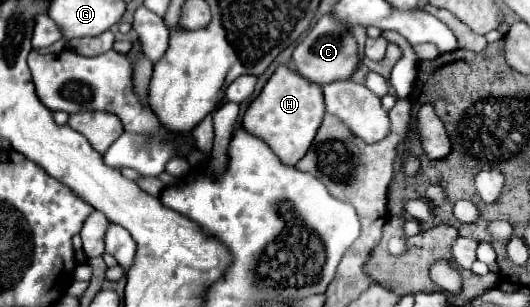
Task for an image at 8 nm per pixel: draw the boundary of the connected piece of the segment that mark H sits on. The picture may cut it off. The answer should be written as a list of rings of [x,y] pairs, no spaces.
[[[278,66],[270,76],[258,98],[254,98],[242,118],[242,126],[256,134],[260,140],[268,142],[268,146],[278,154],[278,158],[286,166],[294,166],[310,148],[316,130],[320,128],[324,116],[324,100],[322,88],[314,82],[306,82],[288,66]]]

